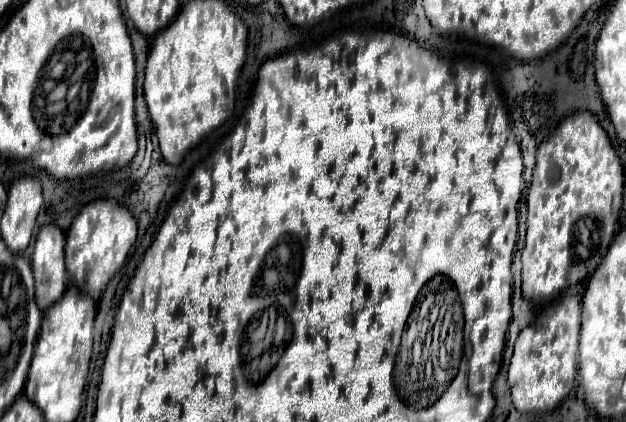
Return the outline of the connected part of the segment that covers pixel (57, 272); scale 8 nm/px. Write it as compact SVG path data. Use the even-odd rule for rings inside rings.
M42 226L32 254L32 272L36 280L36 304L44 312L62 298L68 286L64 266L64 232L54 226Z

